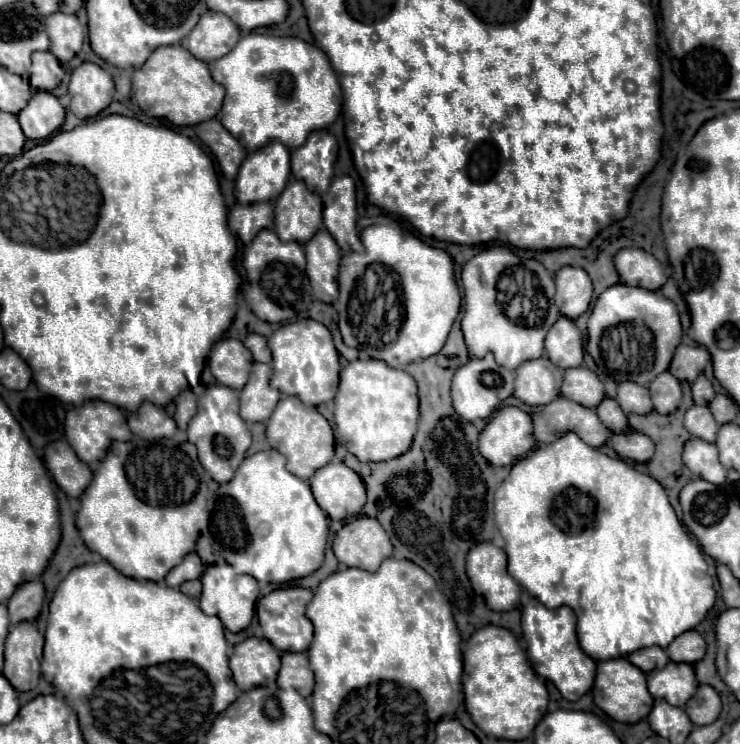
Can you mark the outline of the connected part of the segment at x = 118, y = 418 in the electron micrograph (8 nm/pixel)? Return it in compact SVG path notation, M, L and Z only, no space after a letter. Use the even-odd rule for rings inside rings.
M98 399L86 401L84 405L70 409L66 413L64 433L66 433L66 441L70 443L70 447L76 451L76 455L84 463L96 463L96 461L104 459L112 441L128 441L132 437L128 425L126 425L124 411L120 411L116 405L110 405L110 403L98 401Z

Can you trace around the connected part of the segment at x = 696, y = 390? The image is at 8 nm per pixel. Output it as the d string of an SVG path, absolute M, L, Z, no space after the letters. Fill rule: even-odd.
M704 373L692 383L692 397L696 405L708 405L714 399L714 387Z

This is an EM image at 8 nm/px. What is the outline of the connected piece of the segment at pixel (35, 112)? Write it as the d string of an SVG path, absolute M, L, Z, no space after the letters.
M36 91L28 105L18 113L20 127L28 139L50 137L64 123L64 107L48 91Z

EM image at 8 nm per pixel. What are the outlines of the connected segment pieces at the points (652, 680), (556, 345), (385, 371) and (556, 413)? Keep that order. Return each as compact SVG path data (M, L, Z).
M668 663L664 669L648 673L648 691L656 699L664 699L674 707L684 707L694 695L698 681L694 667L688 663Z
M560 315L560 319L546 335L546 351L548 359L552 359L552 363L556 363L556 367L560 369L582 365L582 333L576 329L572 319Z
M376 359L350 361L340 371L334 403L338 443L360 461L388 461L410 449L418 427L418 395L416 381L406 371L388 367Z
M564 397L544 405L534 417L534 437L538 443L552 443L560 435L574 431L590 447L600 447L612 435L598 419L594 409L580 407Z

